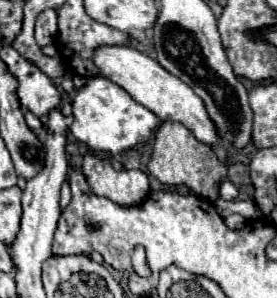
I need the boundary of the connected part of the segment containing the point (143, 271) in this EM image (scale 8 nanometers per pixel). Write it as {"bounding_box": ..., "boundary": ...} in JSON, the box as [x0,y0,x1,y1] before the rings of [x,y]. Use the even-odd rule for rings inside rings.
{"bounding_box":[132,247,148,275],"boundary":[[[136,247],[134,253],[132,253],[132,267],[134,267],[136,273],[140,273],[140,275],[148,275],[148,265],[146,265],[142,253],[140,253],[140,247]],[[138,255],[140,255],[140,257],[138,257]]]}

